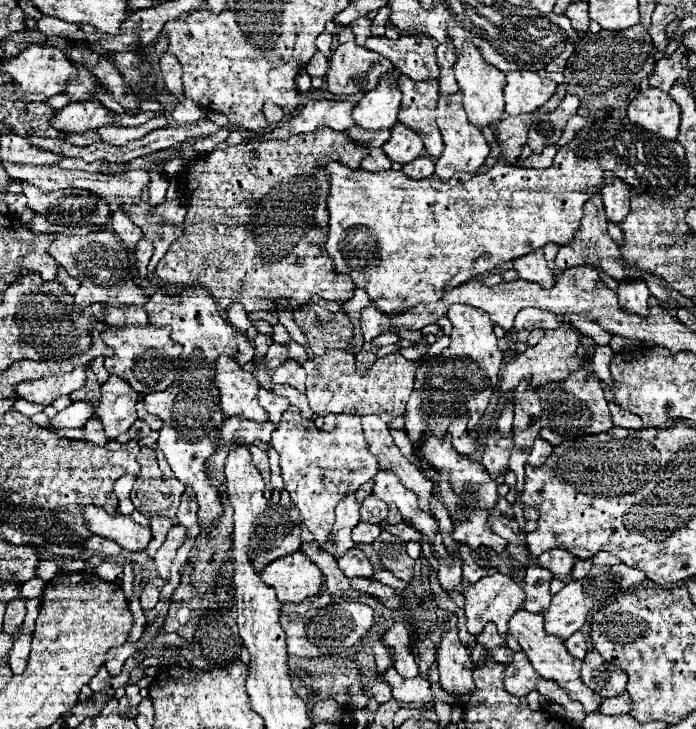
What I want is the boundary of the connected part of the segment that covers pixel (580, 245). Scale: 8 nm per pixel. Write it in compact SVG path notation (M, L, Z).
M600 192L590 196L588 204L584 204L584 216L582 216L576 236L568 244L564 244L556 256L556 268L570 268L570 266L580 266L580 264L586 264L586 266L598 264L600 268L604 268L608 276L616 280L628 278L628 270L624 270L618 244L608 236L608 230L606 230L606 214L604 214L604 204L600 200Z

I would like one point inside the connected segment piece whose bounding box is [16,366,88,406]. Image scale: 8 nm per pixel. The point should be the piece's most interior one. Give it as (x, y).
(44, 391)

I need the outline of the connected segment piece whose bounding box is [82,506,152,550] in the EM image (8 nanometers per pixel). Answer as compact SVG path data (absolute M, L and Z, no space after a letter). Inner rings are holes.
M88 506L82 508L84 524L92 534L110 538L118 542L126 550L142 550L148 546L152 532L146 526L136 524L130 516L124 516L120 512L108 514L100 506Z

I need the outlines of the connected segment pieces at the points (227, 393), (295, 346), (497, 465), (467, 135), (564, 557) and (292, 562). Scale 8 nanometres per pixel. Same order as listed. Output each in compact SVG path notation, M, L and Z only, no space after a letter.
M220 356L216 360L216 386L226 416L242 416L258 424L268 422L268 412L258 404L260 386L254 374L242 370L232 356Z
M288 342L288 344L284 344L284 346L288 348L288 356L290 356L292 360L304 364L304 360L306 360L306 348L304 348L302 344L298 344L298 342Z
M492 426L486 434L486 450L482 456L482 464L486 466L488 474L496 478L500 472L508 470L508 458L510 458L510 436L502 436L496 426Z
M460 92L450 94L450 96L442 96L438 100L436 122L438 122L438 128L442 132L442 140L444 140L444 152L436 160L436 174L438 174L438 178L440 180L450 180L454 172L476 174L482 168L482 164L484 164L484 160L486 160L486 156L490 152L490 146L488 146L482 130L468 122L464 106L462 106L462 94Z
M550 550L550 552L538 556L538 564L542 568L550 570L556 578L566 578L570 574L574 562L576 562L576 558L572 554L568 554L566 550Z
M300 550L284 558L276 558L260 572L260 576L264 584L276 590L282 604L300 604L306 598L320 594L324 588L324 574Z

